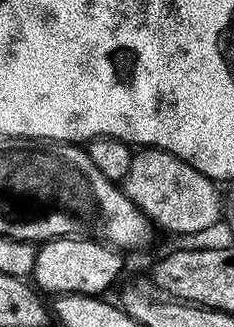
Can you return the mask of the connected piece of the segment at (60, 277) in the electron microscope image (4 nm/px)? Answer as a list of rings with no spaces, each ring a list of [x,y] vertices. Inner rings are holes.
[[[63,236],[57,240],[45,240],[37,247],[36,261],[31,279],[41,293],[82,294],[83,296],[100,296],[120,276],[124,260],[119,251],[111,244],[99,240],[90,240],[79,236]]]

